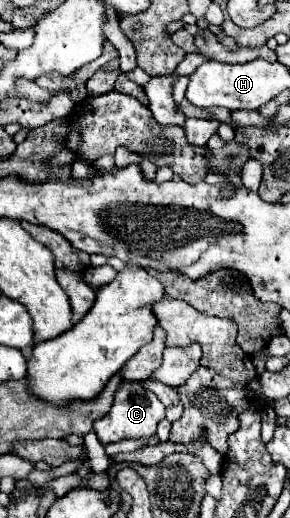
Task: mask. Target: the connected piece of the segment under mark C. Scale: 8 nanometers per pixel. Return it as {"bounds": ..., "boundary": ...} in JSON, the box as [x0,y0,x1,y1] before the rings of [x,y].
{"bounds":[93,382,165,444],"boundary":[[[121,382],[121,386],[115,392],[111,410],[93,424],[93,430],[99,436],[101,444],[119,442],[125,438],[147,438],[155,434],[157,424],[163,418],[165,418],[165,406],[153,392],[145,390],[141,382]]]}

